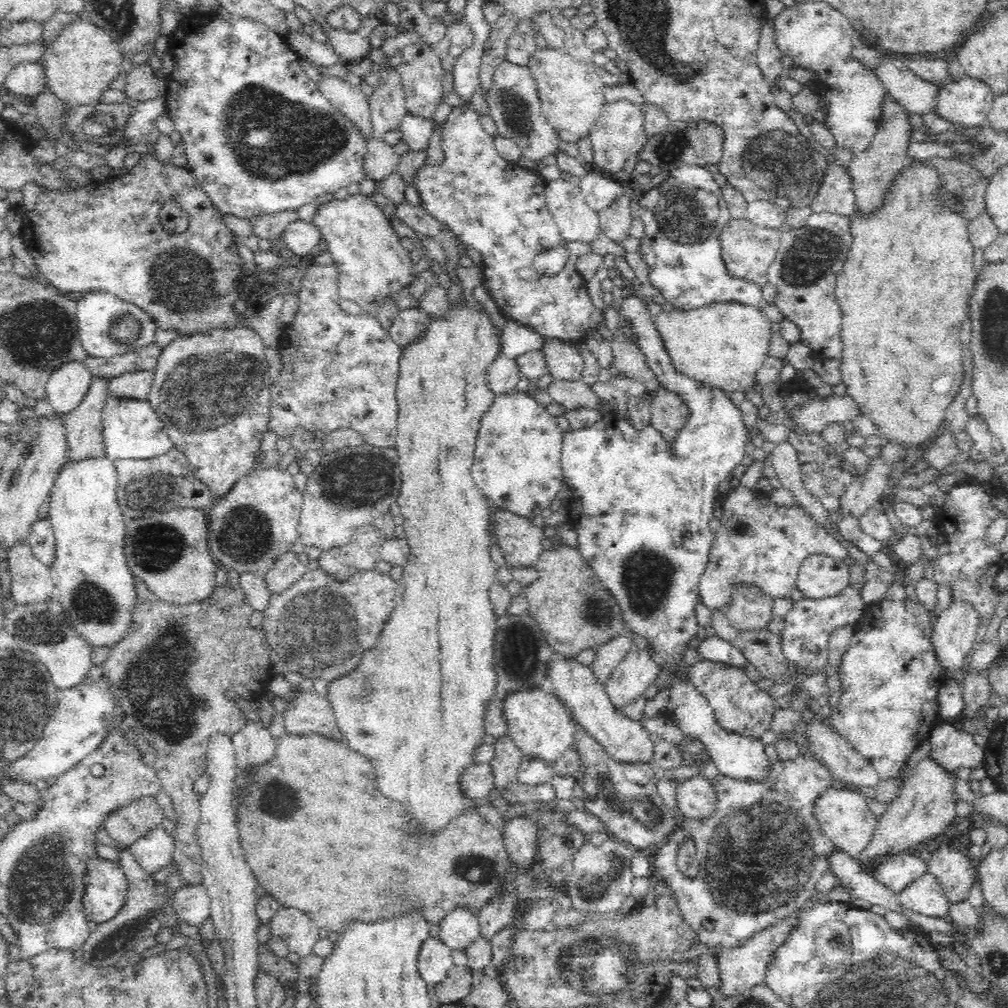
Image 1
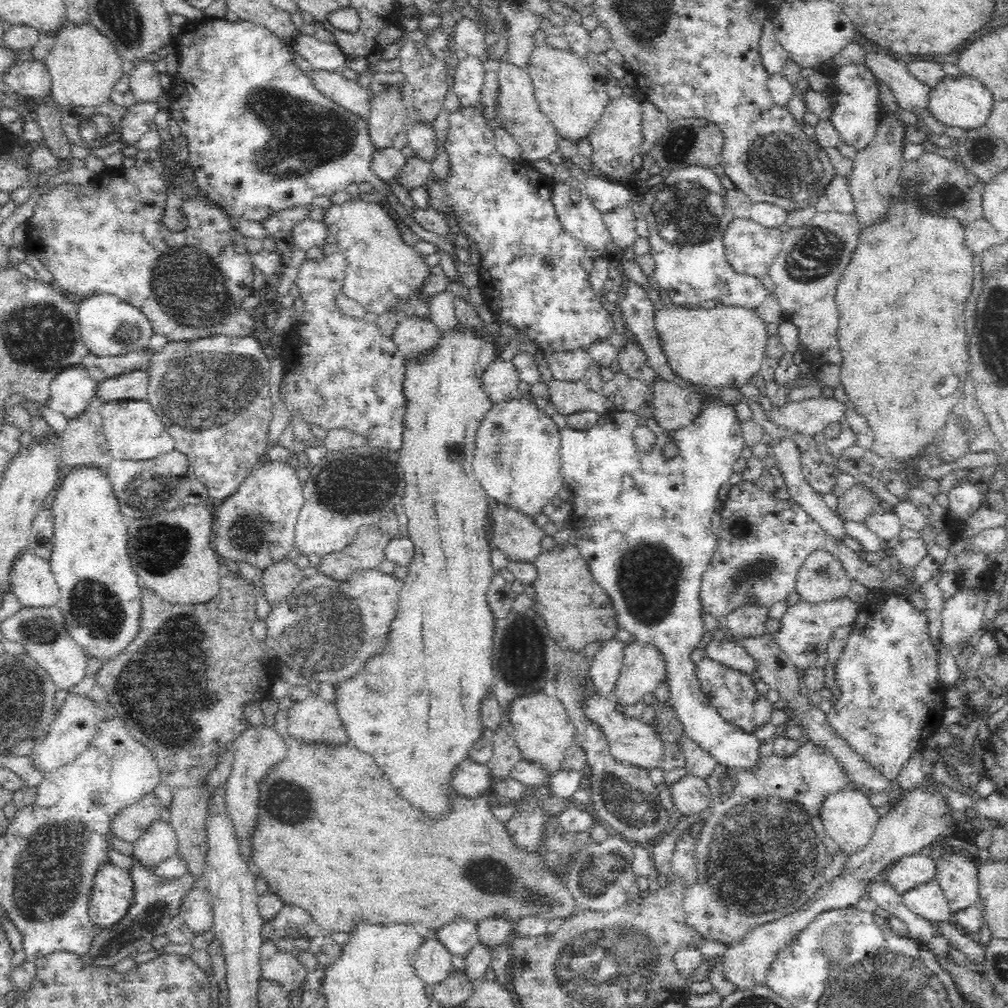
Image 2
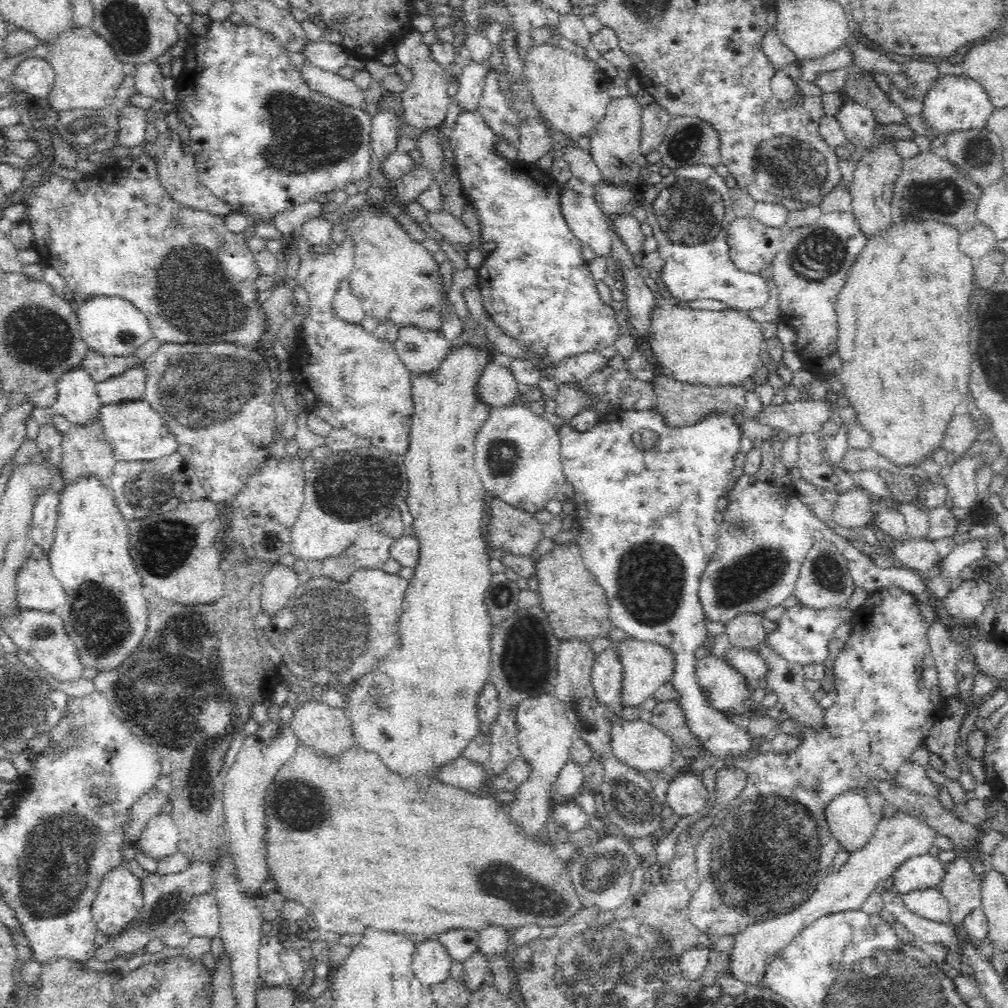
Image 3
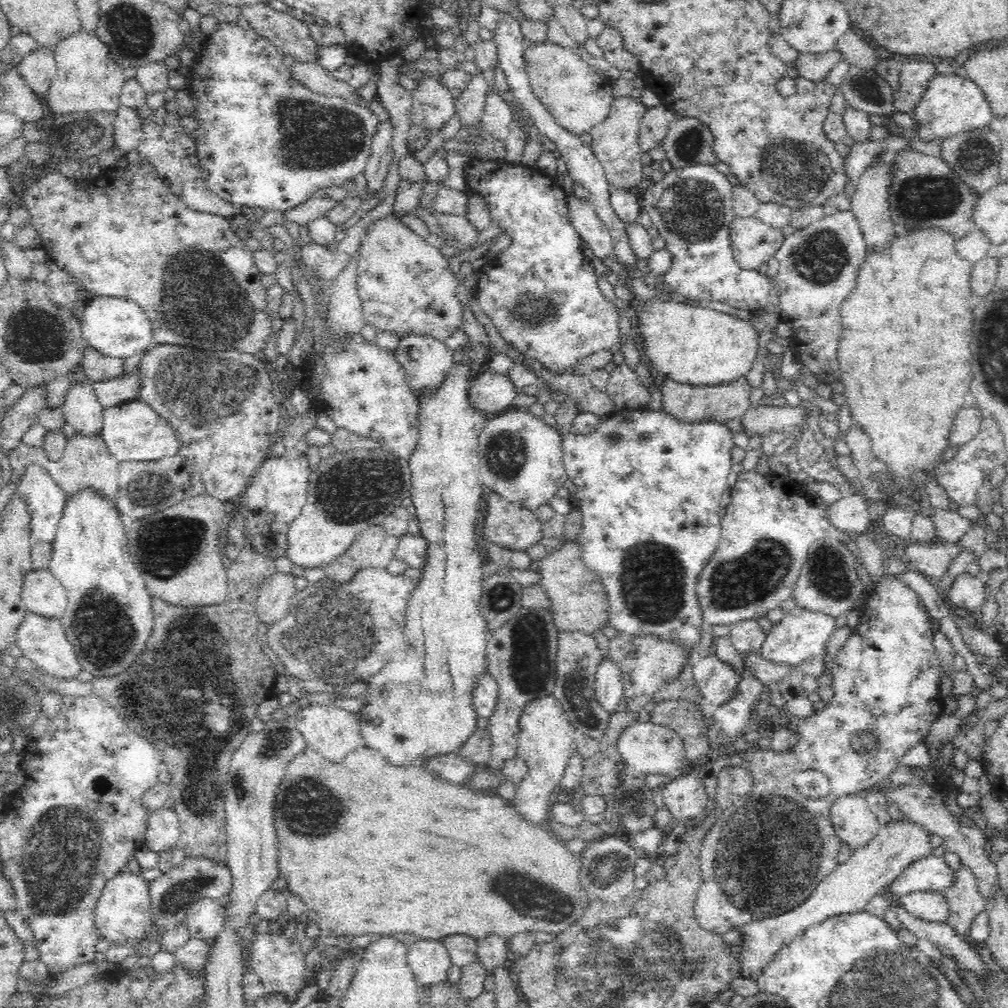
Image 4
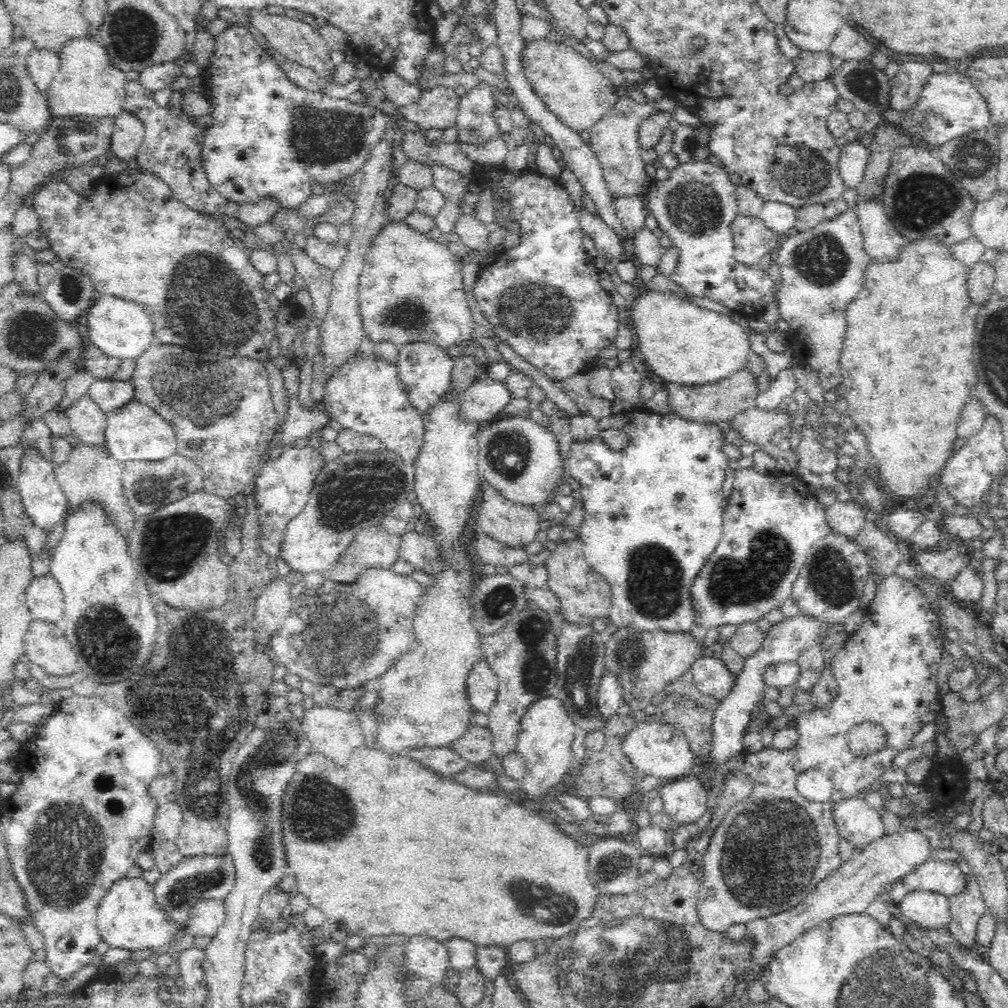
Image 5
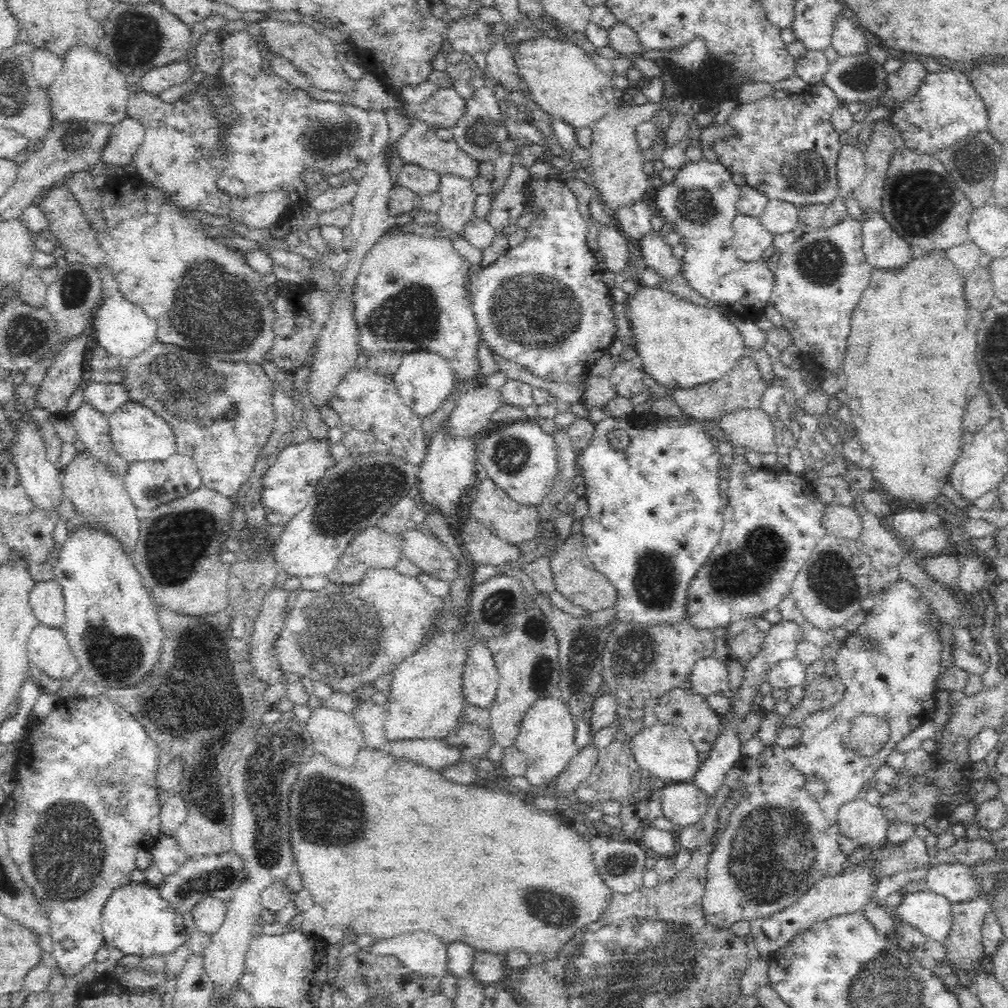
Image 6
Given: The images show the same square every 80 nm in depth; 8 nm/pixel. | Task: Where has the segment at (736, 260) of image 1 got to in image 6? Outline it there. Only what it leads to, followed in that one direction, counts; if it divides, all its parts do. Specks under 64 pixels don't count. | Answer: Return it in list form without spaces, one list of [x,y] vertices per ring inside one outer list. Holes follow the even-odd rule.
[[[737,214],[733,220],[733,246],[737,251],[738,259],[760,262],[764,252],[773,244],[773,236],[762,226],[759,217]]]

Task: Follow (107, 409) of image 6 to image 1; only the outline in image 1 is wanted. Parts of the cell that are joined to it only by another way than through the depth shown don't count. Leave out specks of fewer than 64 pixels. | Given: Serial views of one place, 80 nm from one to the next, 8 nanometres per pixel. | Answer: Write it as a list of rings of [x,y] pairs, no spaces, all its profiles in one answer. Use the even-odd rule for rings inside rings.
[[[144,369],[118,375],[107,382],[108,397],[148,400],[153,376],[152,370]]]

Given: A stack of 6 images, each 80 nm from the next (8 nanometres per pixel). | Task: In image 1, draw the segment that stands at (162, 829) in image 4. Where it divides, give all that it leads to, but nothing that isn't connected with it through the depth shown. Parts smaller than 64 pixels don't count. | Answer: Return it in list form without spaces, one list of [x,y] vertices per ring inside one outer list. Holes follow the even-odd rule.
[[[161,824],[135,840],[128,849],[143,870],[153,875],[173,860],[176,839]]]

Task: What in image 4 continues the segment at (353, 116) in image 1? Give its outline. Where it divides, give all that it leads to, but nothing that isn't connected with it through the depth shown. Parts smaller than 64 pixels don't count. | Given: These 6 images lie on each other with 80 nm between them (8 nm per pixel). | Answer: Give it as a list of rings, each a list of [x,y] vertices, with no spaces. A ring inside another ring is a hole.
[[[295,61],[289,66],[289,69],[292,71],[294,80],[297,80],[308,90],[313,90],[318,94],[338,95],[345,99],[352,96],[353,89],[349,86],[349,83],[336,79],[330,74],[330,71],[320,64]]]

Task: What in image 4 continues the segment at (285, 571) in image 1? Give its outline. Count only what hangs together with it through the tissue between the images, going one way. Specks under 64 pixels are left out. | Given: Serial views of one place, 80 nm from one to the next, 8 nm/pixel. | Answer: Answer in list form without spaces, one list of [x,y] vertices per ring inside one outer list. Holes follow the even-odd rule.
[[[276,572],[266,578],[256,600],[258,621],[270,628],[286,618],[296,592],[295,577],[291,573]]]

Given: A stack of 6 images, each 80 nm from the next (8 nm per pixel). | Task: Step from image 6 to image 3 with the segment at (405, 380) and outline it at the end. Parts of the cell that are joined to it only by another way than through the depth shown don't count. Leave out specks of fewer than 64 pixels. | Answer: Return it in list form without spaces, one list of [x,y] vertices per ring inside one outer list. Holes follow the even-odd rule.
[[[413,326],[400,328],[394,345],[413,378],[434,376],[450,356],[450,342],[442,332],[420,330]]]

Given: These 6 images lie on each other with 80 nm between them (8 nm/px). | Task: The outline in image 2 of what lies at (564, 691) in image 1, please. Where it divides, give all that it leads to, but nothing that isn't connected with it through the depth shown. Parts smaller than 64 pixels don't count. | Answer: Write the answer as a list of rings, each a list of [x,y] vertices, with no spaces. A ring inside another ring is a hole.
[[[588,684],[586,691],[586,715],[597,723],[605,733],[609,741],[609,749],[614,758],[619,763],[640,768],[661,768],[666,754],[666,744],[661,735],[652,728],[651,724],[646,724],[642,719],[638,720],[629,715],[628,711],[620,708],[614,698],[604,698],[593,690],[593,684]]]

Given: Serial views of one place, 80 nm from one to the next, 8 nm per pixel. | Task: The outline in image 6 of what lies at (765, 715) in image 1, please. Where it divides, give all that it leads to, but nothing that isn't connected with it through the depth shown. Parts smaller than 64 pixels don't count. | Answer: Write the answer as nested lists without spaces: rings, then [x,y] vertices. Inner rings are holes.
[[[715,657],[700,660],[689,676],[692,690],[703,696],[730,695],[728,684],[728,668],[726,662],[721,662]]]

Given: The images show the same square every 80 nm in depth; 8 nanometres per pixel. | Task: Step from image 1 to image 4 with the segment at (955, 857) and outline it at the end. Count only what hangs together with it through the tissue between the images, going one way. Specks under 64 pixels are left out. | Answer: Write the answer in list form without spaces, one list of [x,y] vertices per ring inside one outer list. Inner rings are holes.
[[[963,865],[956,872],[956,885],[942,892],[946,895],[950,909],[947,923],[960,938],[968,938],[972,920],[985,910],[986,902],[973,872]]]

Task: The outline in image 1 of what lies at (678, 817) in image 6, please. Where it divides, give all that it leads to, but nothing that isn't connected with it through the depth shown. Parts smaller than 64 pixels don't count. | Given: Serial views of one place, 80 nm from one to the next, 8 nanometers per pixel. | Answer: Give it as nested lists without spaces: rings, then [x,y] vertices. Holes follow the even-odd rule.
[[[698,775],[679,782],[676,804],[685,817],[703,819],[714,810],[716,803],[710,779]]]

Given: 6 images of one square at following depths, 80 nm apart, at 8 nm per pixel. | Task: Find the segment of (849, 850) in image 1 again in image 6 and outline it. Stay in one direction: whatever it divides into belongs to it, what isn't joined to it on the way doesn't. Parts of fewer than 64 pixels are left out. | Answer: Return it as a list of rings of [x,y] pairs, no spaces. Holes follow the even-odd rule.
[[[855,798],[838,810],[841,834],[857,842],[860,847],[886,842],[891,823],[882,807],[869,803],[865,798]]]

